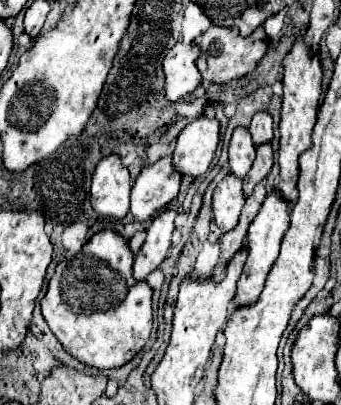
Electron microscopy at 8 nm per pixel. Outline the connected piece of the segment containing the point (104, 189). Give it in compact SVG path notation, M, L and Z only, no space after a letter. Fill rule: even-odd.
M110 154L102 158L92 176L92 208L100 216L122 220L130 208L130 188L132 180L120 156Z

